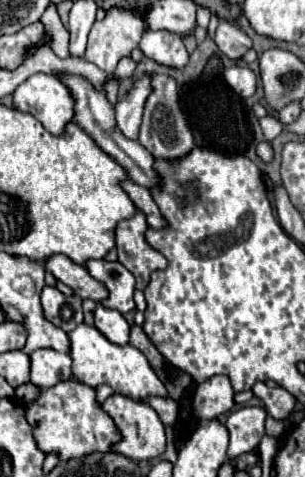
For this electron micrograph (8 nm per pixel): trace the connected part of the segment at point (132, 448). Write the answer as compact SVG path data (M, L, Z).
M112 395L102 403L102 409L106 413L110 413L110 417L114 417L114 421L122 433L122 441L118 445L114 445L114 451L118 451L120 455L134 459L134 461L154 459L154 457L164 453L164 449L166 449L164 423L160 421L158 413L150 405L134 401L134 399L124 397L124 395Z

